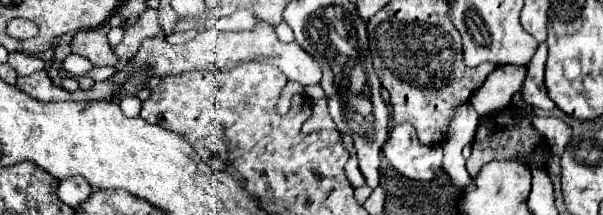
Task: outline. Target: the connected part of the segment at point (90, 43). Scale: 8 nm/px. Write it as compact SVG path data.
M97 27L89 31L79 31L71 41L71 53L81 55L91 61L93 67L117 67L117 57L107 43L109 27Z

